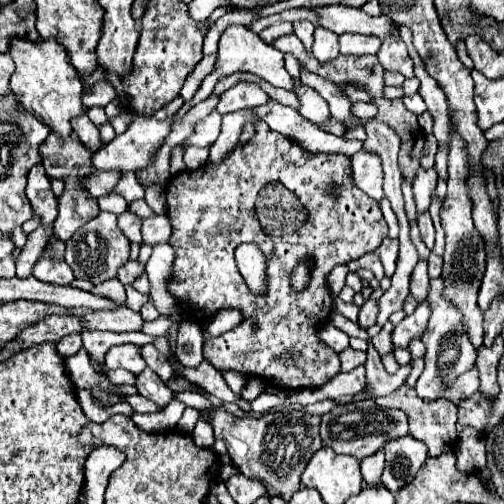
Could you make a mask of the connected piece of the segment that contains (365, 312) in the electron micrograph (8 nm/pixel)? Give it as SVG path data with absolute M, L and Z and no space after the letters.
M368 300L362 308L360 308L360 316L358 316L358 324L360 328L370 328L372 324L376 324L376 314L378 314L378 304L376 300Z

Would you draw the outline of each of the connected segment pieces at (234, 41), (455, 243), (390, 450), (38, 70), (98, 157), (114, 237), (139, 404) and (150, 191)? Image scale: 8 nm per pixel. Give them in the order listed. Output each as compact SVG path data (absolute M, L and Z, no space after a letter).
M232 24L232 26L228 26L228 28L224 30L224 34L220 36L220 44L218 44L218 62L216 62L214 72L204 78L204 82L202 82L200 90L196 92L196 96L194 96L188 104L182 106L182 110L174 116L174 120L180 120L180 118L188 112L188 108L192 108L194 104L206 100L206 98L212 94L216 80L218 80L218 78L224 78L224 76L230 76L232 72L252 72L252 74L256 74L258 78L270 82L272 86L286 88L286 90L294 90L292 76L290 76L290 74L286 72L286 68L284 68L284 54L282 54L280 50L272 48L270 44L262 42L260 36L258 36L256 32L252 32L252 30L248 30L246 26L236 26L236 24Z
M450 128L450 136L448 136L448 192L446 192L446 202L442 204L442 210L440 210L442 226L446 230L446 250L442 256L444 266L442 266L440 278L444 280L444 298L448 298L448 302L452 302L462 312L464 322L468 326L468 338L474 348L480 348L482 346L482 312L476 304L476 298L478 298L482 276L484 276L486 254L484 254L484 238L480 238L480 234L476 234L476 226L472 222L472 198L468 198L466 180L468 180L468 154L464 154L464 140L458 134L452 134L452 128Z
M412 436L396 438L384 446L386 450L386 466L382 472L384 486L396 494L402 486L412 482L416 472L428 458L428 450L422 442L414 440Z
M12 38L8 54L16 64L16 70L10 78L10 88L14 96L24 104L24 108L30 114L34 114L46 126L50 126L50 130L56 130L60 136L68 136L72 132L70 118L84 114L84 84L78 72L70 66L68 52L54 38L36 42L26 38Z
M136 116L124 134L116 136L110 144L106 144L102 150L98 150L94 154L94 158L92 158L94 168L96 170L120 170L122 172L126 172L126 170L136 172L136 170L146 168L152 162L154 152L162 146L166 134L171 130L172 123L172 117L164 120L164 122L158 122L154 116Z
M100 212L92 222L86 222L76 230L76 234L66 242L66 254L64 260L70 264L76 278L90 280L94 284L106 282L116 276L116 270L128 260L130 254L130 242L126 236L116 228L116 216L110 212Z
M140 394L126 396L126 402L132 406L132 410L134 410L134 412L160 412L160 408L158 408L154 402L146 400L146 398L144 398L144 396L140 396Z
M152 184L152 186L144 186L146 190L146 204L156 212L156 214L164 214L164 186Z

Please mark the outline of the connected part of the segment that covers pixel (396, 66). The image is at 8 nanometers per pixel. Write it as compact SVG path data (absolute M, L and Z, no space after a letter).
M386 38L382 42L382 48L378 52L378 60L384 66L384 70L400 72L406 78L414 76L412 70L412 58L406 52L406 44L400 38Z

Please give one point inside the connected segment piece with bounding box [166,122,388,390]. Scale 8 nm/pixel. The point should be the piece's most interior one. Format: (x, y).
(210, 216)

